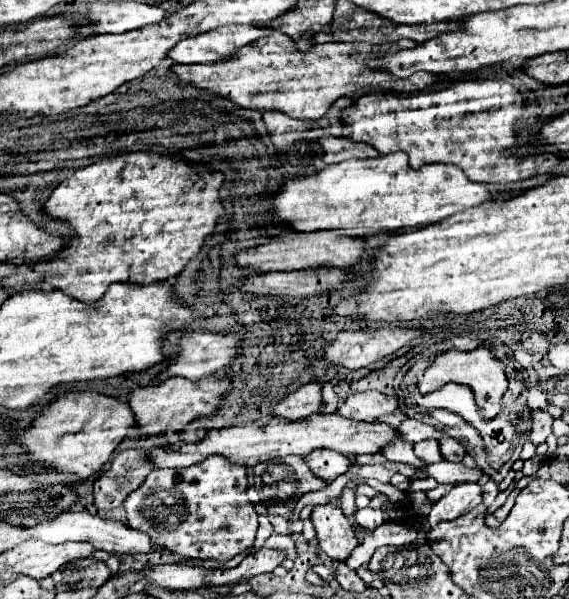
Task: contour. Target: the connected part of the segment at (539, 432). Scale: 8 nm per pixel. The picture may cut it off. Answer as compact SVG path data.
M535 410L531 414L531 420L533 420L533 428L531 428L531 434L529 434L529 440L539 446L545 442L545 438L551 434L551 424L553 424L553 416L549 412L543 412L543 410Z

